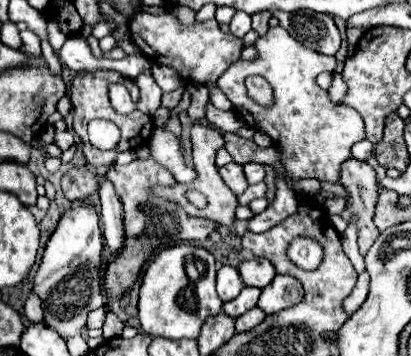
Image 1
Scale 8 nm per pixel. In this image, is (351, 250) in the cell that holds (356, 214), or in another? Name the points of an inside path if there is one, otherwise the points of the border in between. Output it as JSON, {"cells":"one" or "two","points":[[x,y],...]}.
{"cells":"two","points":[[348,224],[356,226],[357,244],[359,247],[359,252],[364,257]]}

